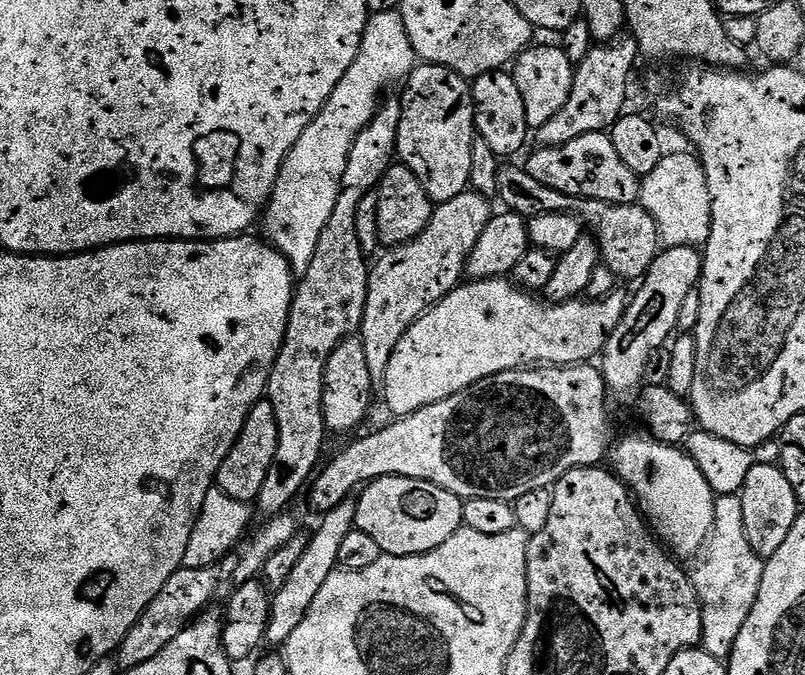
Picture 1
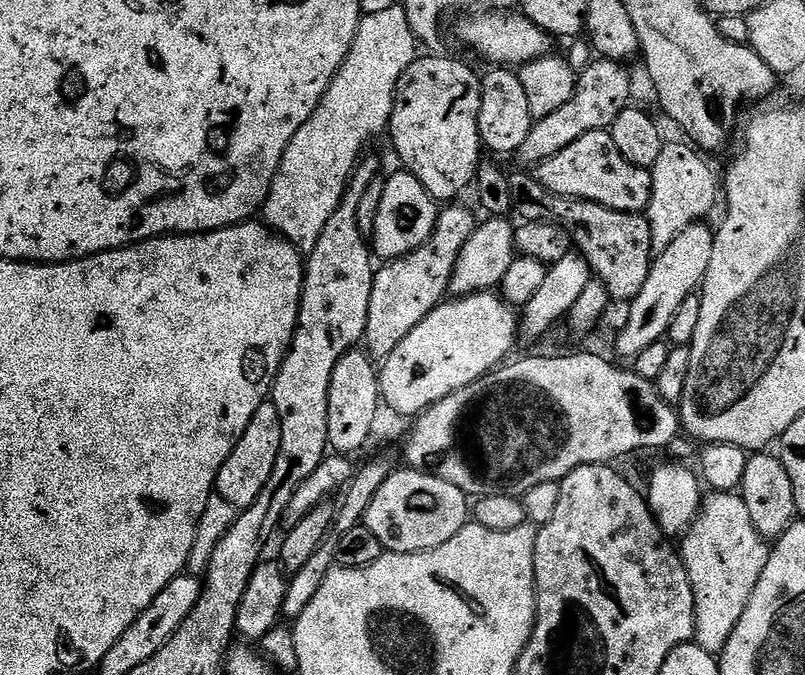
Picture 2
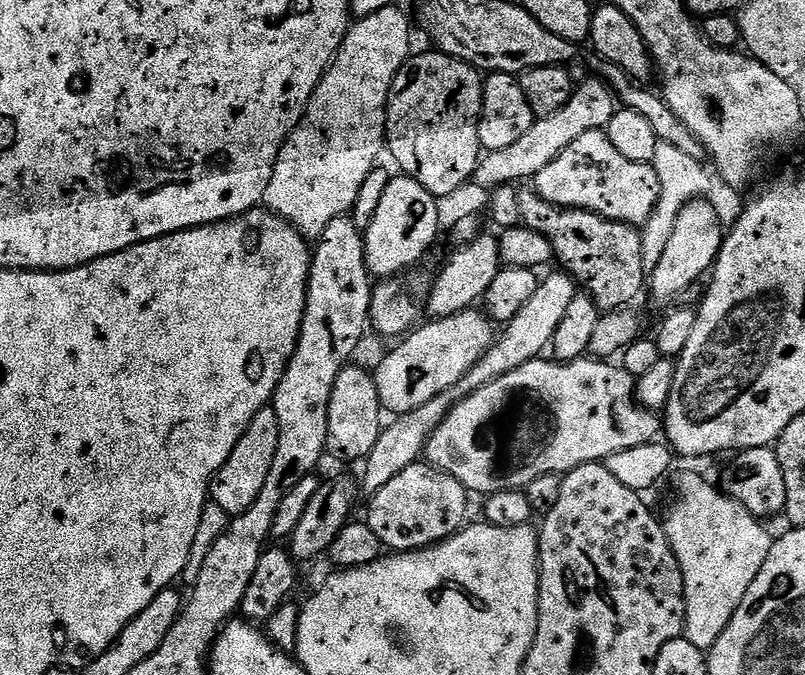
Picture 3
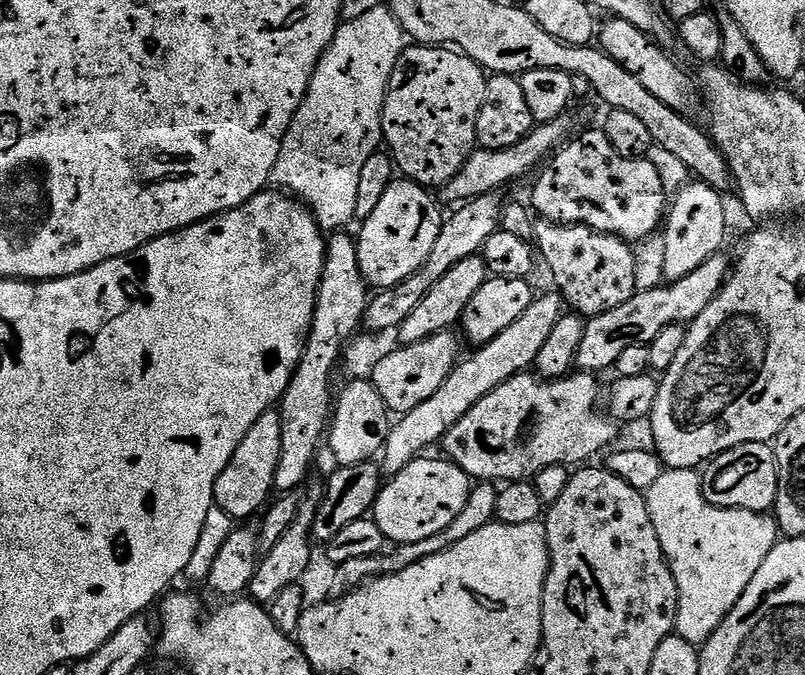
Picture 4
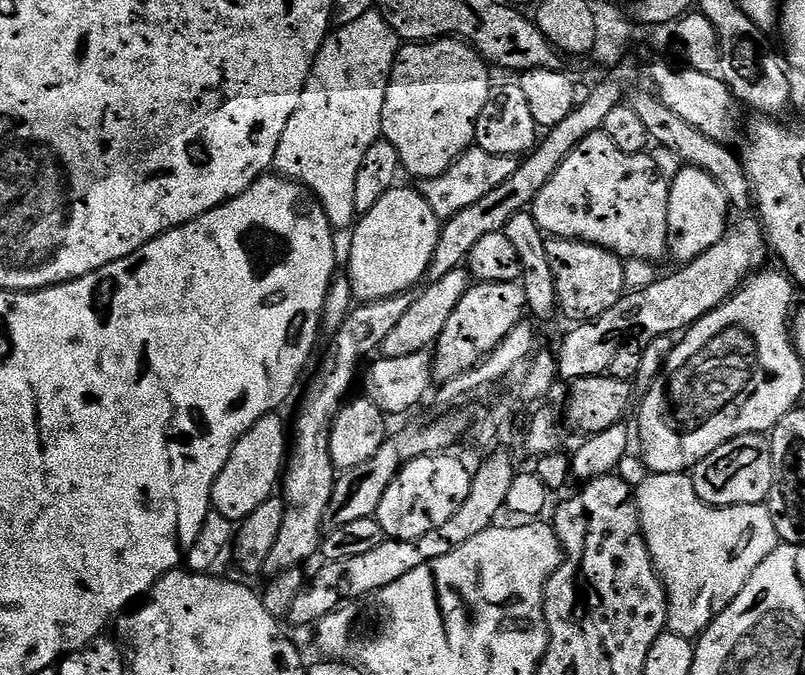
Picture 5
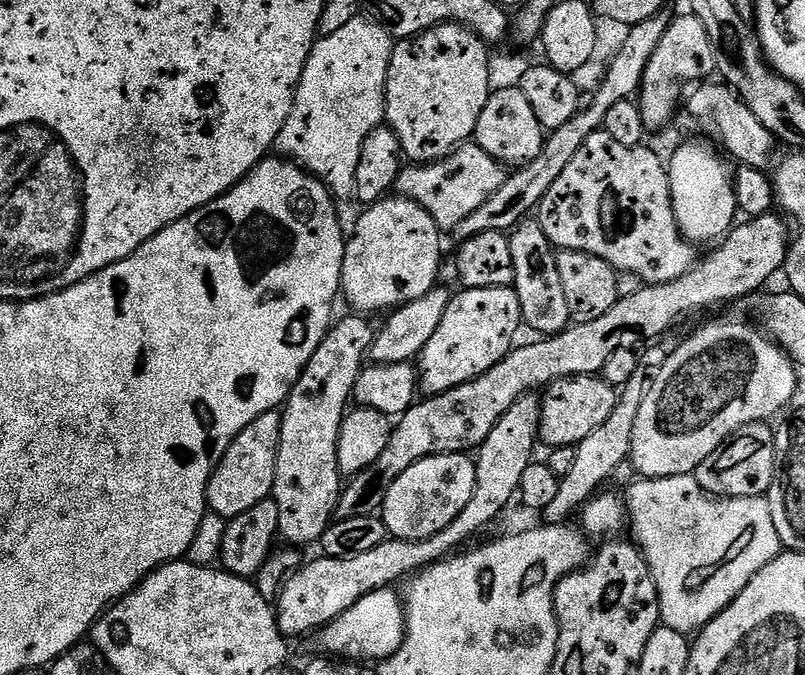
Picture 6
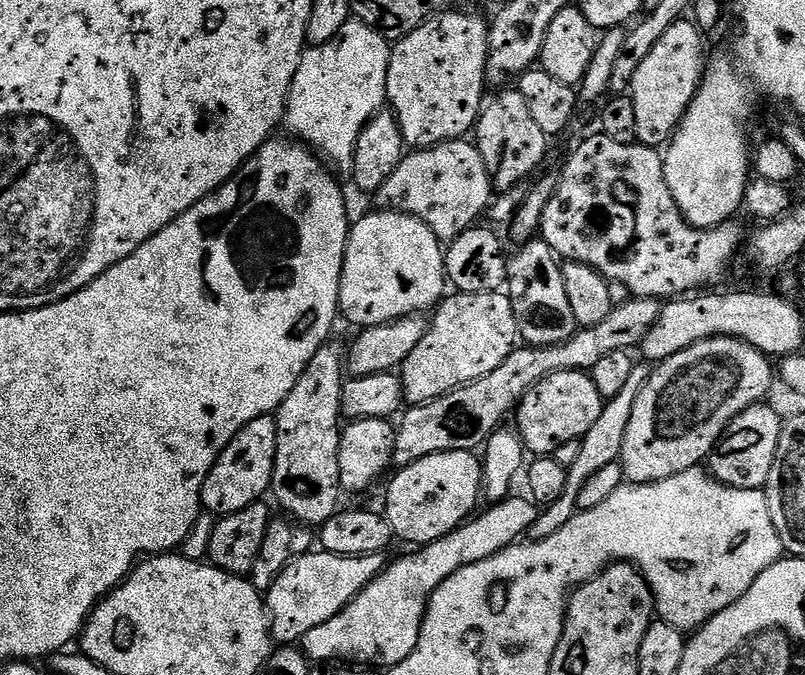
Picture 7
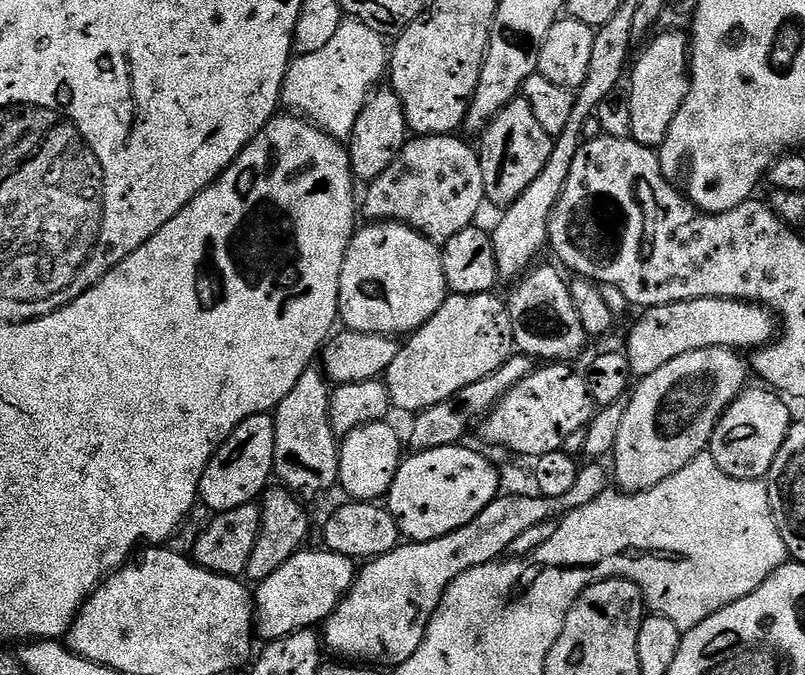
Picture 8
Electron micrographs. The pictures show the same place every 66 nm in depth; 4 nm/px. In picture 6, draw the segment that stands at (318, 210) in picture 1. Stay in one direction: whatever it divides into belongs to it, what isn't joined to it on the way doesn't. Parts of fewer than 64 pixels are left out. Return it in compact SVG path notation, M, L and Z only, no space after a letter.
M364 14L356 15L335 34L320 36L306 58L290 118L276 139L275 151L317 176L337 201L355 197L354 174L358 174L362 142L385 123L384 87L393 47L394 37Z

